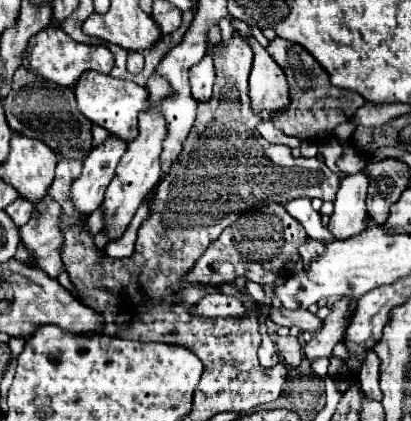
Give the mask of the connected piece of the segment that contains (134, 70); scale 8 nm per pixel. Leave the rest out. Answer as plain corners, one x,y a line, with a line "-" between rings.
132,51
128,53
128,73
138,75
144,69
144,57
140,51

